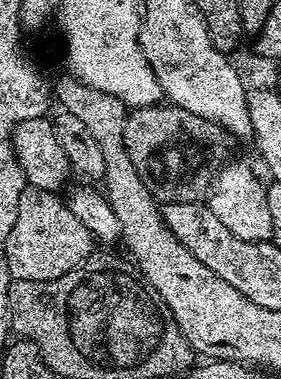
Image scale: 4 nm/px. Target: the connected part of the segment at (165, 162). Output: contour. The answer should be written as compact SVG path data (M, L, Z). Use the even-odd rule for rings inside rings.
M171 103L131 110L122 139L130 160L134 167L138 167L142 183L146 183L152 196L160 203L199 202L207 198L216 174L229 160L230 134L227 129Z

